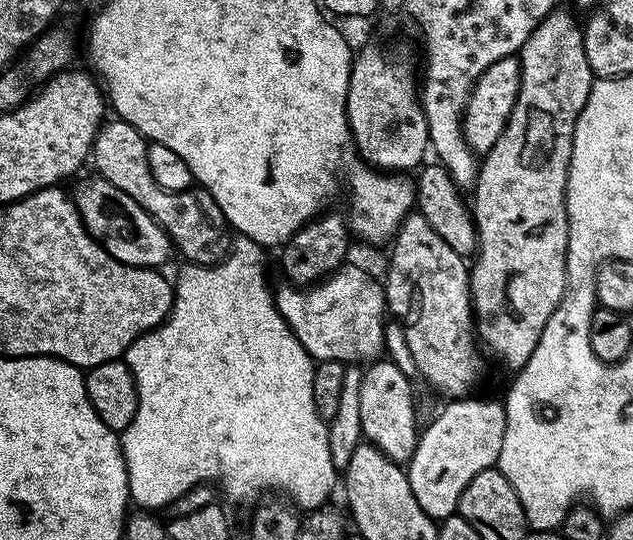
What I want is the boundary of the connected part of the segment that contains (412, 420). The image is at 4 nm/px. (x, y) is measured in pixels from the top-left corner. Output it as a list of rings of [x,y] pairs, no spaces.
[[[374,361],[362,373],[359,388],[361,432],[366,443],[379,447],[393,462],[405,464],[415,452],[419,437],[417,410],[413,407],[413,386],[395,363],[385,361]]]

